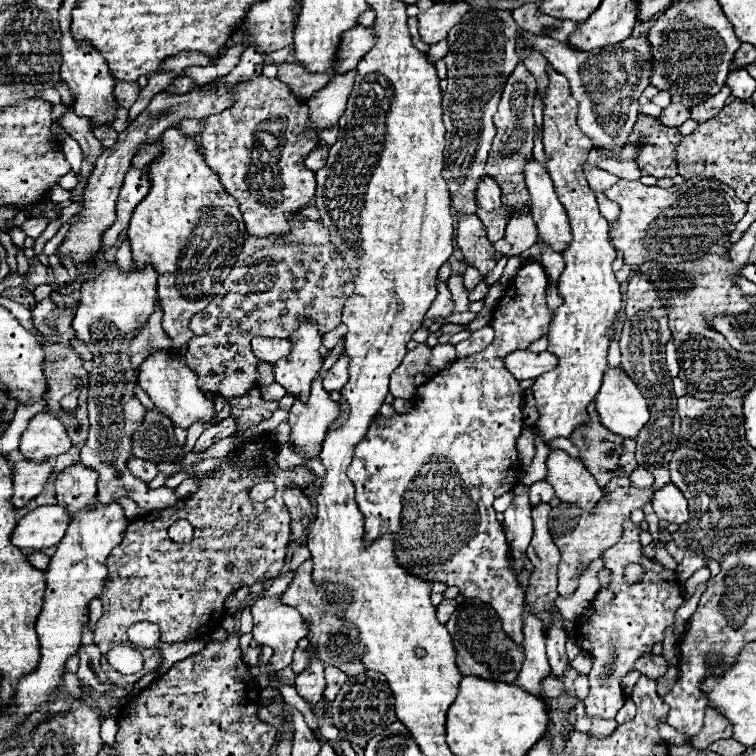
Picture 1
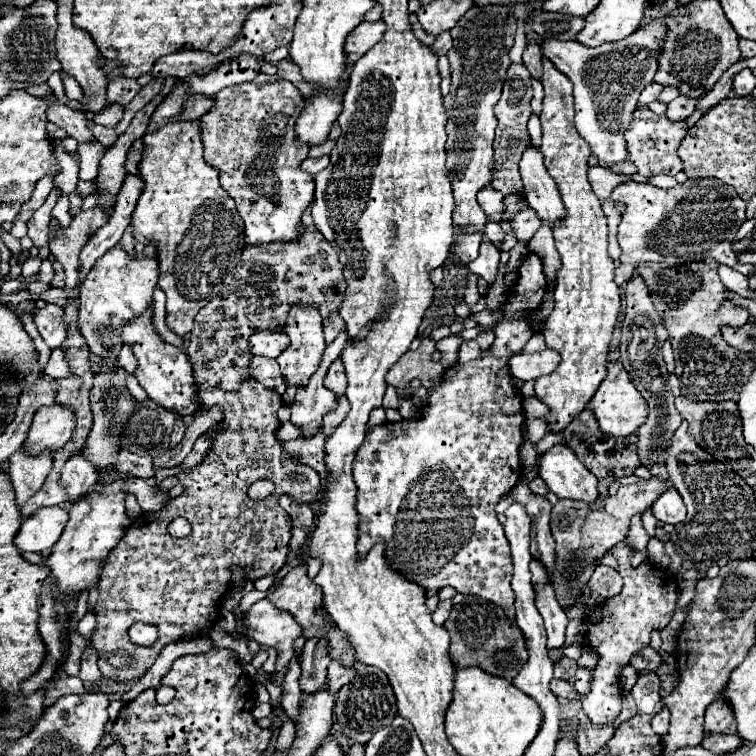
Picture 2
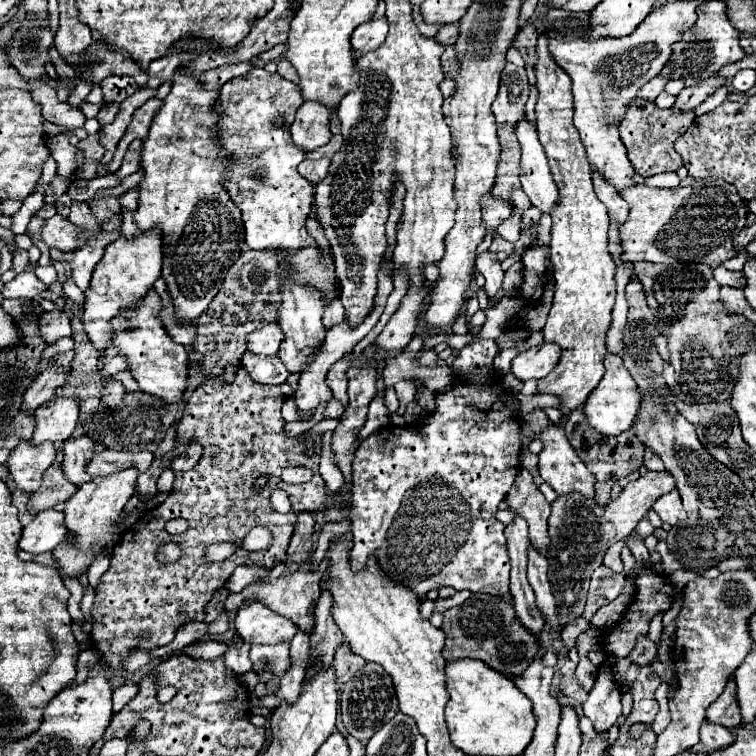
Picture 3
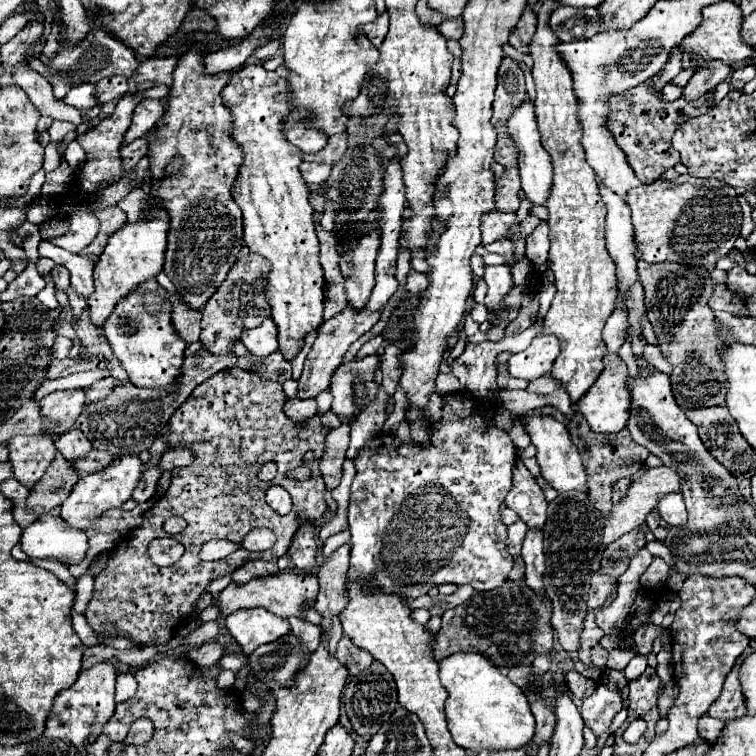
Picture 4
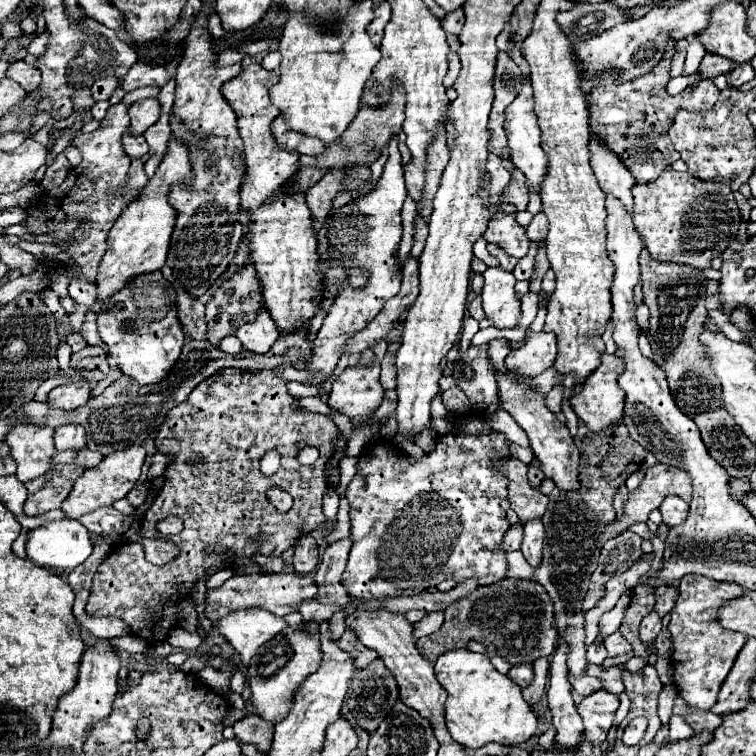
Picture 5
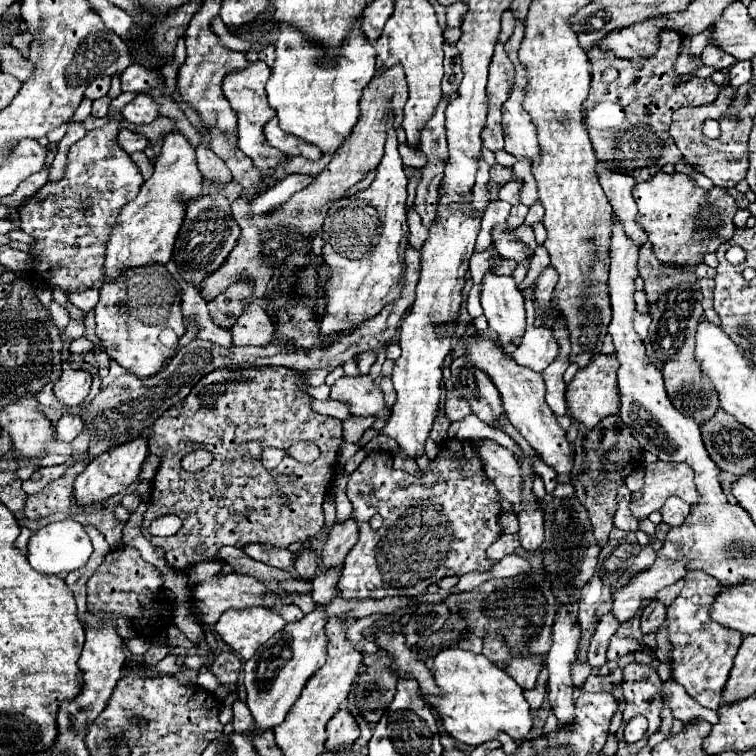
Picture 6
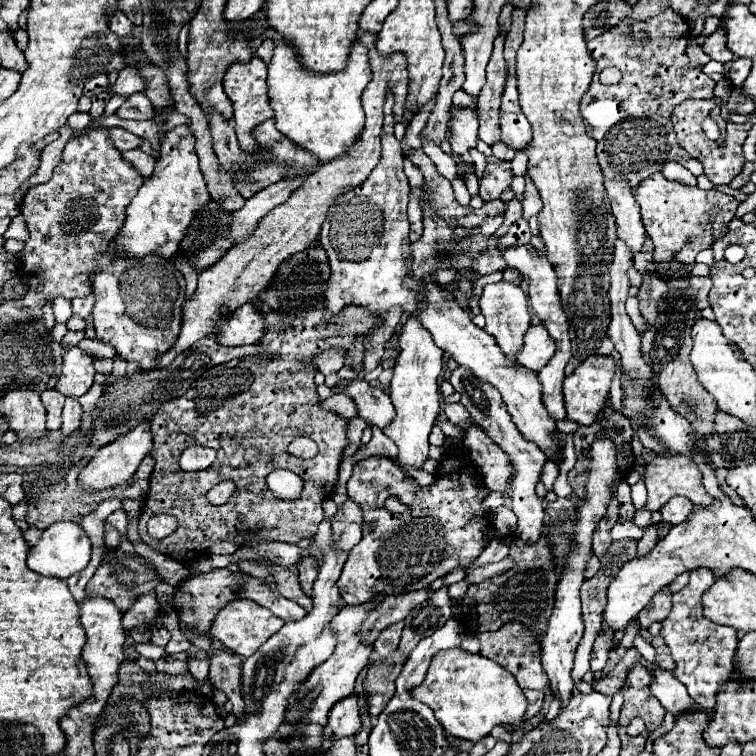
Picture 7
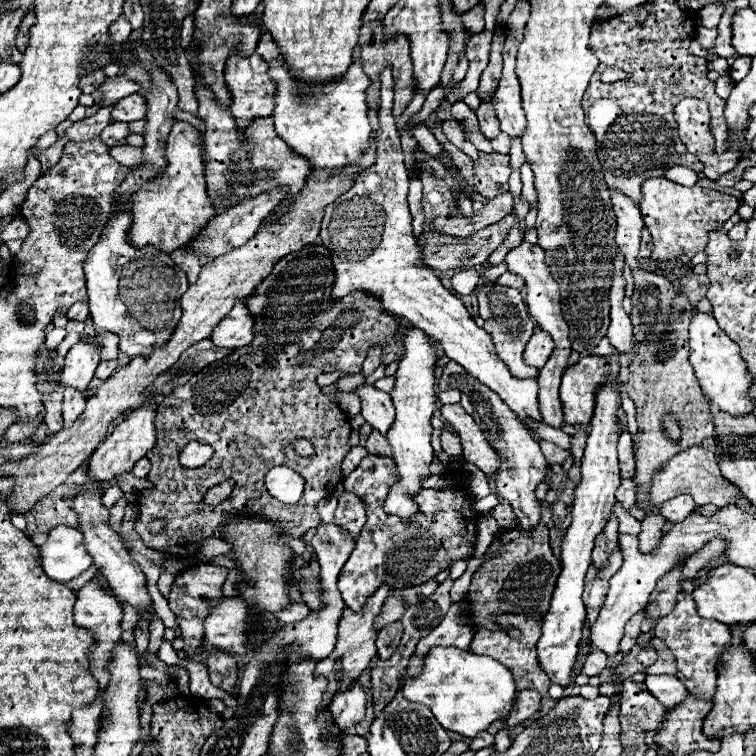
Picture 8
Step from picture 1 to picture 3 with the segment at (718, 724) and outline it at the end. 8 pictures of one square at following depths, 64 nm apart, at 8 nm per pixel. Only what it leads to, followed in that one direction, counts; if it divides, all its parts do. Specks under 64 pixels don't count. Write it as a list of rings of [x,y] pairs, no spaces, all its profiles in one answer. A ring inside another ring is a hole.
[[[734,678],[728,680],[724,692],[716,702],[712,702],[706,710],[706,720],[722,724],[726,728],[734,728],[742,722],[740,708],[738,708],[738,698],[736,698],[736,684]]]

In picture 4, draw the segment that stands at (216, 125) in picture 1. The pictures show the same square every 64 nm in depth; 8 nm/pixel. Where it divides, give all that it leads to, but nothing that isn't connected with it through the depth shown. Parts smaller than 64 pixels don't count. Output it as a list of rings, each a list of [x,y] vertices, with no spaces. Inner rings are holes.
[[[250,64],[240,68],[232,80],[222,90],[224,104],[232,110],[232,122],[234,122],[234,140],[244,148],[244,164],[240,166],[240,176],[234,182],[232,196],[236,204],[242,208],[244,218],[244,242],[250,248],[250,252],[260,254],[268,264],[270,272],[266,274],[266,300],[272,306],[272,320],[278,326],[278,342],[280,352],[286,360],[292,360],[300,346],[306,332],[312,328],[318,328],[322,324],[322,302],[324,302],[324,270],[318,262],[318,238],[316,238],[316,226],[314,226],[314,210],[308,204],[308,186],[302,180],[300,174],[300,162],[302,152],[298,148],[290,146],[288,140],[282,134],[282,122],[290,114],[290,108],[286,104],[284,92],[286,80],[280,78],[276,72],[264,70],[260,64]]]

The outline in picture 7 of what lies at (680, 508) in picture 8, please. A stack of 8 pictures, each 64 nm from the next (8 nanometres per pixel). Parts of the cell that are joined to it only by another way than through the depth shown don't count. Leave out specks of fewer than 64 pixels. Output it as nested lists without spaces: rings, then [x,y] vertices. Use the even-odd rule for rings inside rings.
[[[672,498],[670,502],[666,502],[660,508],[660,512],[662,512],[664,522],[680,524],[680,522],[684,522],[688,518],[692,508],[694,508],[694,504],[690,504],[690,500],[686,500],[686,498]]]

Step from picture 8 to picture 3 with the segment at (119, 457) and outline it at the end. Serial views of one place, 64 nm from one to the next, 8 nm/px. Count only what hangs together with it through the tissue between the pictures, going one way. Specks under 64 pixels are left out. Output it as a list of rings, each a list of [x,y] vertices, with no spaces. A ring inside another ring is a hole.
[[[130,466],[126,470],[108,474],[108,476],[96,476],[86,484],[80,484],[78,490],[70,500],[64,502],[64,520],[66,528],[76,536],[76,542],[64,544],[62,548],[54,550],[54,558],[58,560],[58,568],[62,576],[78,576],[84,568],[90,566],[90,562],[100,554],[106,546],[116,542],[120,538],[120,528],[116,526],[124,504],[132,498],[136,492],[136,478],[138,468]]]

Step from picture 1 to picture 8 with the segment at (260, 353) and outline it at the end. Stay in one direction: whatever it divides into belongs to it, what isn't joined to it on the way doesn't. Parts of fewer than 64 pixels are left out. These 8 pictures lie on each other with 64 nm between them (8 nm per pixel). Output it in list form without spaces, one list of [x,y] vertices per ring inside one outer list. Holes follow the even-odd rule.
[[[244,302],[234,304],[234,308],[224,316],[212,330],[212,342],[222,348],[242,348],[252,342],[252,316]]]

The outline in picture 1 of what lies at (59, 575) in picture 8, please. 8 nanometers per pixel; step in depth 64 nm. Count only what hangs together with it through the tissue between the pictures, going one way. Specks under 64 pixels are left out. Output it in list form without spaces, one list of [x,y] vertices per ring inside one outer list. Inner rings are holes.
[[[40,506],[18,520],[18,526],[10,540],[14,546],[30,550],[56,546],[58,540],[62,540],[68,522],[70,516],[66,514],[64,506]]]

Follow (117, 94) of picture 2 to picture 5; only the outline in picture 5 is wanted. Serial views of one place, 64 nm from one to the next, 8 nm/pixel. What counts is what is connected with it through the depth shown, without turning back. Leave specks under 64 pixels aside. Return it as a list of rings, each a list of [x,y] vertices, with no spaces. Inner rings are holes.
[[[114,76],[100,78],[100,80],[96,80],[96,82],[92,84],[92,88],[90,88],[92,98],[94,98],[94,100],[108,100],[116,86],[118,86],[118,78],[114,78]]]

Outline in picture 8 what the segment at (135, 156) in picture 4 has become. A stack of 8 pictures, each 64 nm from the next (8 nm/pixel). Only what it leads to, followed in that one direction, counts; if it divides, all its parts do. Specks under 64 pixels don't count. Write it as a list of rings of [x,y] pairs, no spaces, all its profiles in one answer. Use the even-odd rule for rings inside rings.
[[[112,122],[104,128],[104,132],[100,134],[100,140],[106,144],[106,146],[118,146],[118,144],[124,144],[126,136],[128,136],[128,124],[126,122]]]

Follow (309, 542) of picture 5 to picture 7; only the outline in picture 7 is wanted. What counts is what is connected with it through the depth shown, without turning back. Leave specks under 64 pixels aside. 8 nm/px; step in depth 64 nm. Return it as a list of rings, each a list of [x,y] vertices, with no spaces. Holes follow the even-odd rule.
[[[306,556],[306,558],[302,558],[298,562],[298,580],[300,580],[300,586],[302,586],[306,596],[310,596],[310,592],[312,592],[316,574],[318,574],[318,562],[316,562],[316,558]]]

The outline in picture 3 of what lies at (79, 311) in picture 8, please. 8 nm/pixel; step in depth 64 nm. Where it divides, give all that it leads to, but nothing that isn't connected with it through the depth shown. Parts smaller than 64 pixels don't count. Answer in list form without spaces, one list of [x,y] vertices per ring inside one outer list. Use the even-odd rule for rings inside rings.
[[[100,232],[88,244],[74,252],[62,252],[58,248],[50,248],[50,258],[54,262],[68,262],[72,268],[72,278],[80,290],[86,290],[90,286],[90,276],[94,266],[100,262],[104,248],[114,242],[120,236],[120,232]]]

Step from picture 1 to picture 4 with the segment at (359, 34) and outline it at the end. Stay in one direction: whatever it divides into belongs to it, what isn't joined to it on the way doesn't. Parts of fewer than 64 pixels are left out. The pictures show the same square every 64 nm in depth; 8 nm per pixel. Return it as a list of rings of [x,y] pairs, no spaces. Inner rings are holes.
[[[388,12],[378,14],[378,18],[376,18],[372,24],[366,24],[362,30],[364,30],[364,34],[372,40],[372,44],[374,44],[376,48],[380,48],[380,44],[384,42],[384,36],[386,36],[386,32],[388,32]]]

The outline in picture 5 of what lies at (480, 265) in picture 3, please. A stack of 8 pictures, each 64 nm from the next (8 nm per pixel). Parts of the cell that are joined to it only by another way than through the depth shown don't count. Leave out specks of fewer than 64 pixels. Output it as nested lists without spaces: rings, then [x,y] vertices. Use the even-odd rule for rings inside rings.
[[[488,268],[484,274],[482,286],[482,306],[486,318],[492,320],[492,326],[500,330],[512,330],[522,318],[520,298],[514,290],[516,278],[512,272],[500,268]]]

